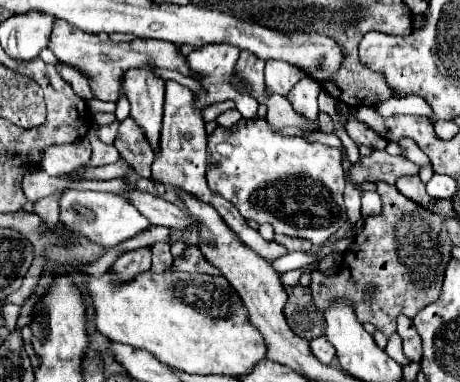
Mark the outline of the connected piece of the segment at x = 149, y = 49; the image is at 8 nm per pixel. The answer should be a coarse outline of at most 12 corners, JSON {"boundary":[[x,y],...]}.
{"boundary":[[55,21],[49,49],[89,79],[95,99],[117,101],[120,79],[149,63],[189,77],[167,41],[101,41]]}

